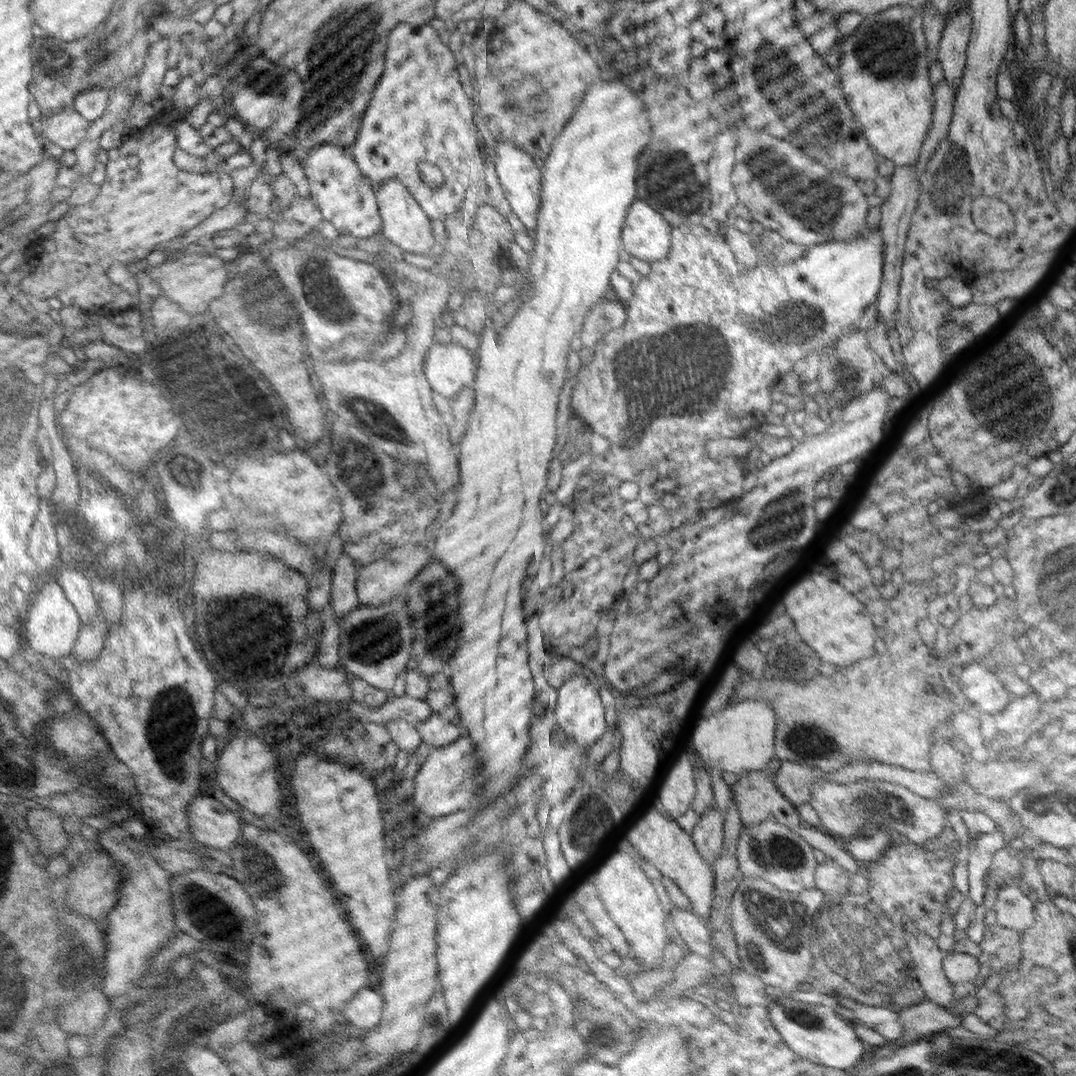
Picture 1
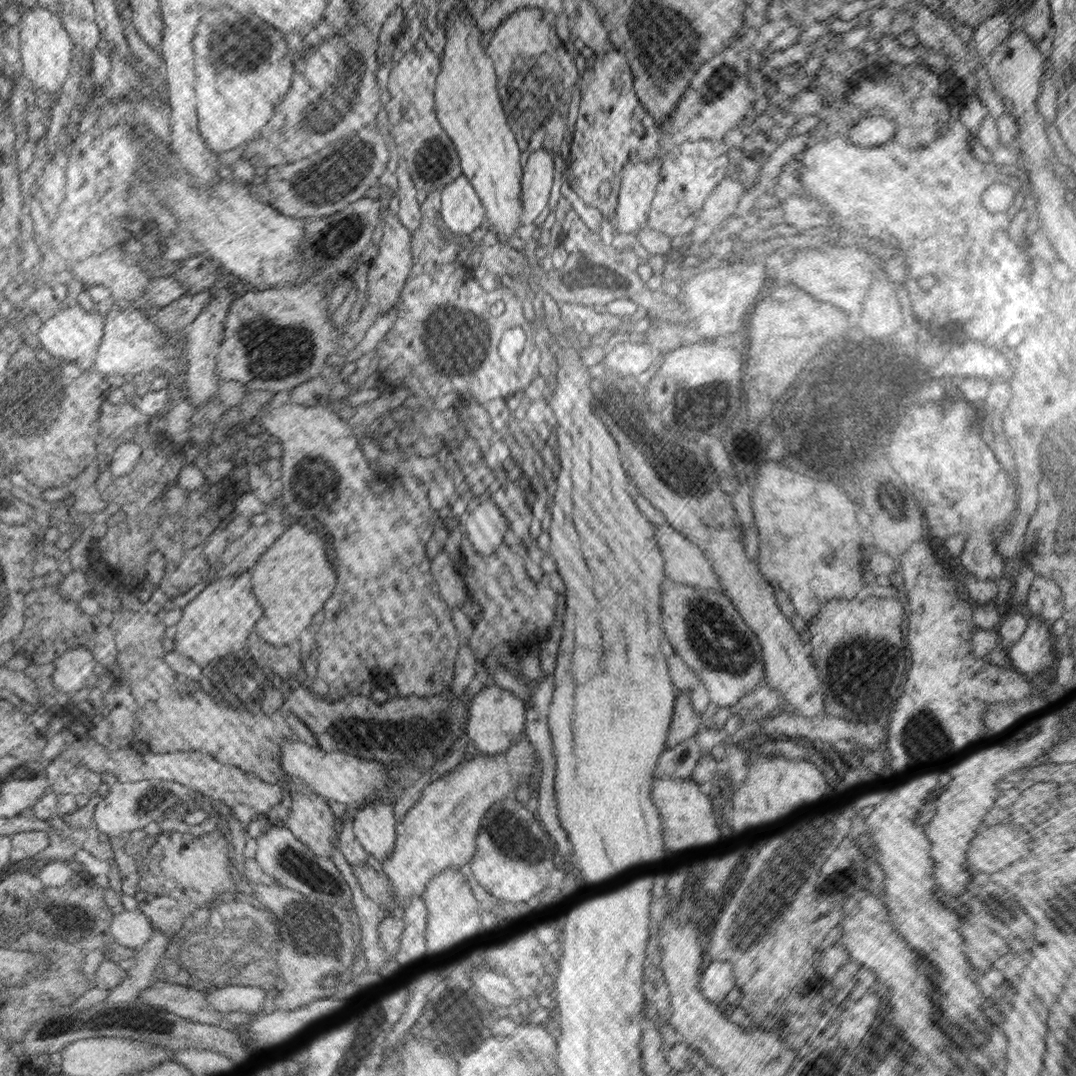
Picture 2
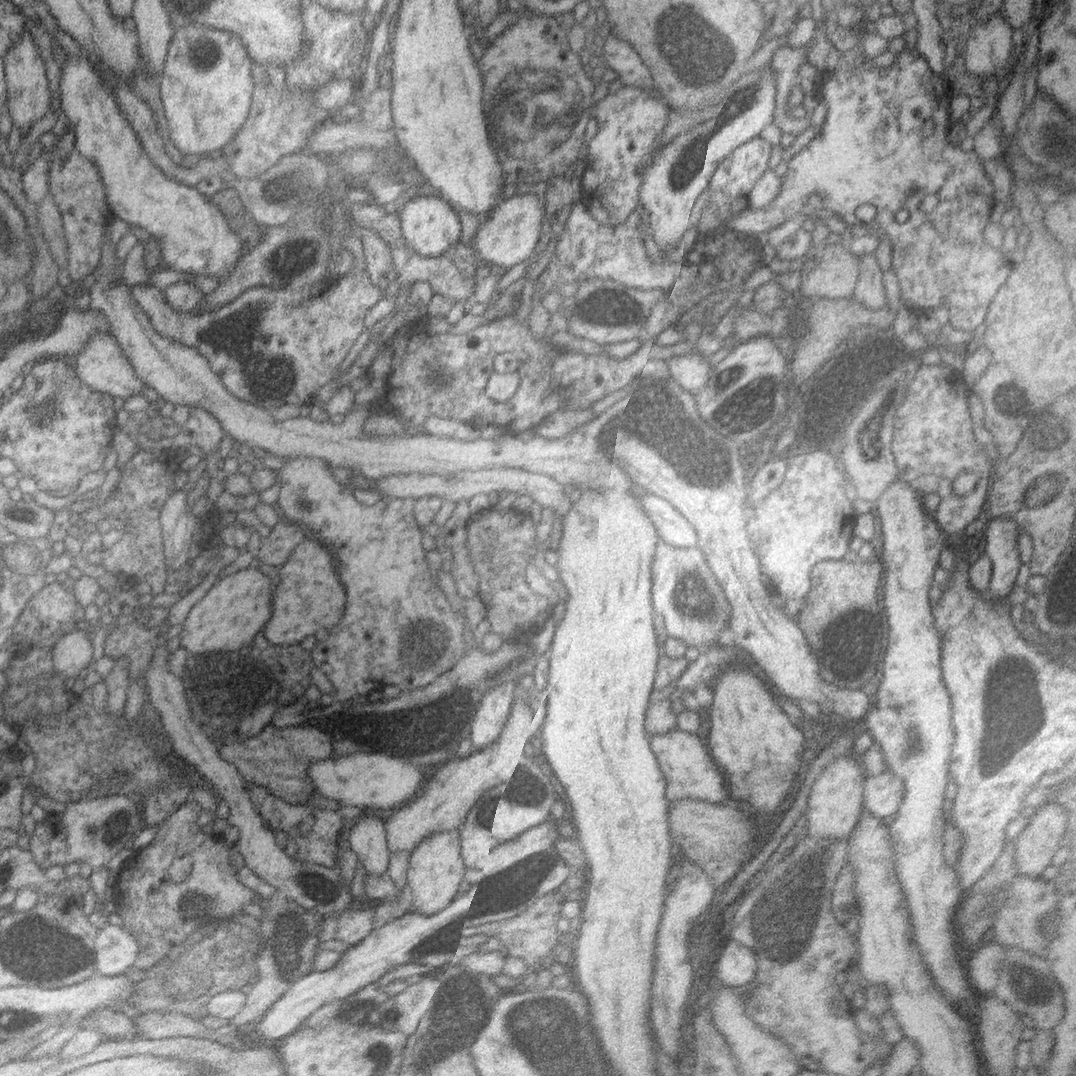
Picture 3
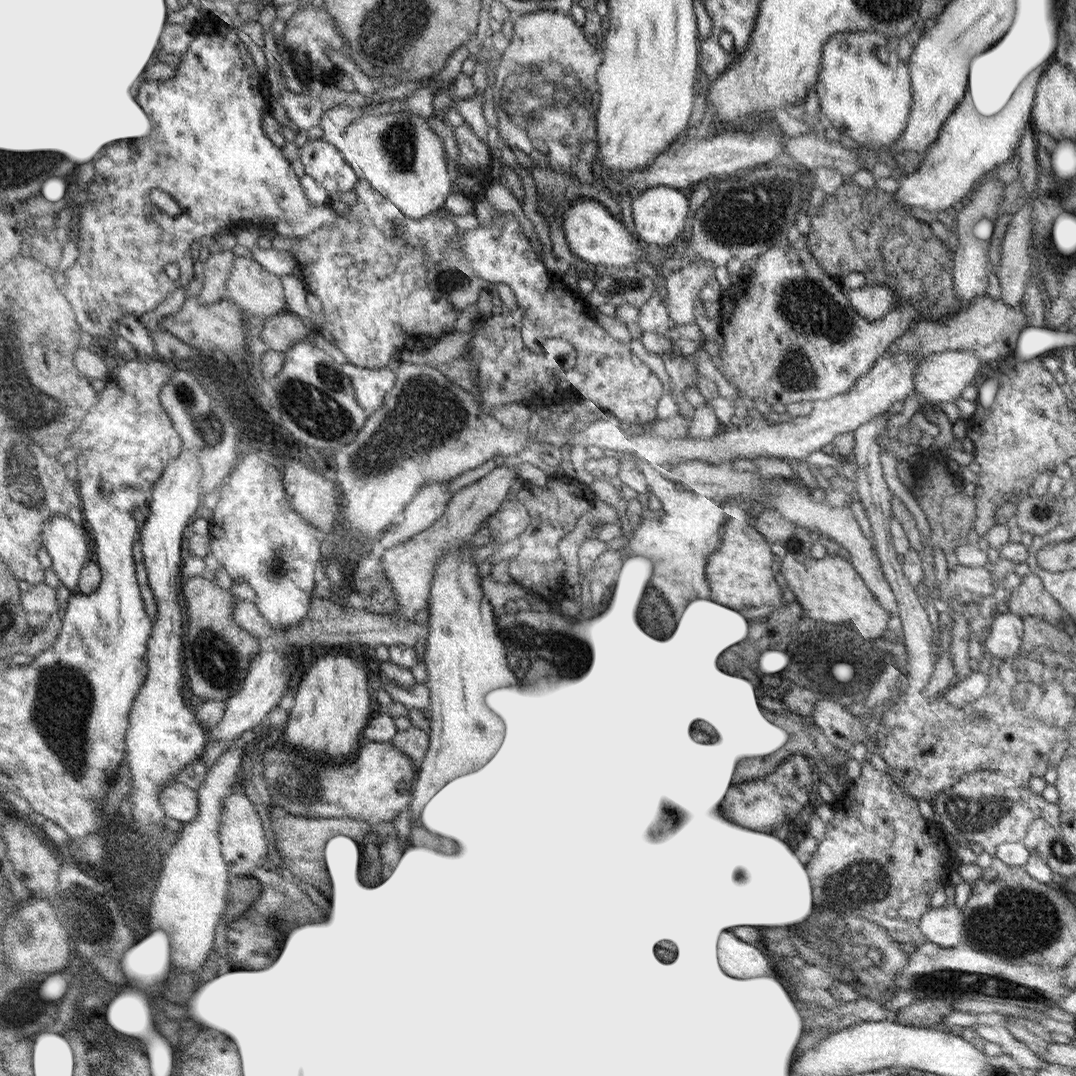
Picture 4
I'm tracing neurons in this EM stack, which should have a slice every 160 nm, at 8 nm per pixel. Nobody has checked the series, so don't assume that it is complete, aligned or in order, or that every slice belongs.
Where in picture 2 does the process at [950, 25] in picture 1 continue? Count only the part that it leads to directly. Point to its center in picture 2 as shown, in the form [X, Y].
[145, 5]

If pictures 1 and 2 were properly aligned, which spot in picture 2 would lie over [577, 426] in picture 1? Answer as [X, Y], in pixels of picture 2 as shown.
[531, 389]

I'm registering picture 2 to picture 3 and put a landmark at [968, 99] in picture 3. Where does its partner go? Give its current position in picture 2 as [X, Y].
[988, 101]

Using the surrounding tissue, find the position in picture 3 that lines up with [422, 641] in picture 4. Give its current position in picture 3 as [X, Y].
[648, 634]

